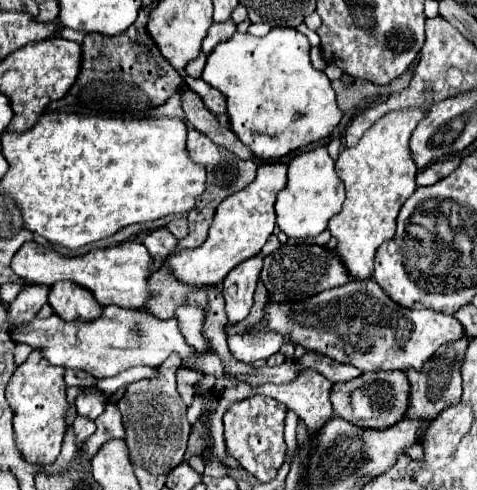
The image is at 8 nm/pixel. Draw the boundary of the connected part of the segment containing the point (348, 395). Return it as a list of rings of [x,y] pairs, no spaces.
[[[376,370],[376,372],[364,372],[362,376],[350,382],[332,384],[330,402],[334,412],[340,418],[348,420],[350,424],[356,424],[360,428],[384,430],[404,420],[404,412],[408,410],[408,392],[410,392],[410,384],[404,372]]]

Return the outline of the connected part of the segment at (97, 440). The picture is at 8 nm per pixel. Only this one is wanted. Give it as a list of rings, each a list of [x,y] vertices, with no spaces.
[[[114,402],[104,404],[104,412],[96,418],[96,432],[84,444],[82,454],[88,454],[92,458],[98,452],[98,448],[110,438],[124,438],[122,416],[120,416],[120,410],[118,410],[118,406]]]

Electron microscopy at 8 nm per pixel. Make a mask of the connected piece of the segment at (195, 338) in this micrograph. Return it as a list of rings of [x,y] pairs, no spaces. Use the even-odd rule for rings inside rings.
[[[180,306],[176,308],[176,318],[180,324],[180,330],[186,338],[186,342],[196,348],[196,352],[206,352],[208,346],[202,338],[202,324],[204,324],[204,312],[200,312],[200,308],[196,306]]]

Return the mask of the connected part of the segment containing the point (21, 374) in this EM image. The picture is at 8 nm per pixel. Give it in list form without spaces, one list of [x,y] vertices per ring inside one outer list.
[[[32,350],[28,360],[18,366],[14,376],[10,378],[6,400],[14,410],[14,442],[22,452],[22,458],[38,468],[50,466],[60,454],[62,438],[66,432],[62,422],[62,414],[68,406],[64,368],[48,364],[48,360],[44,360],[44,354]]]

